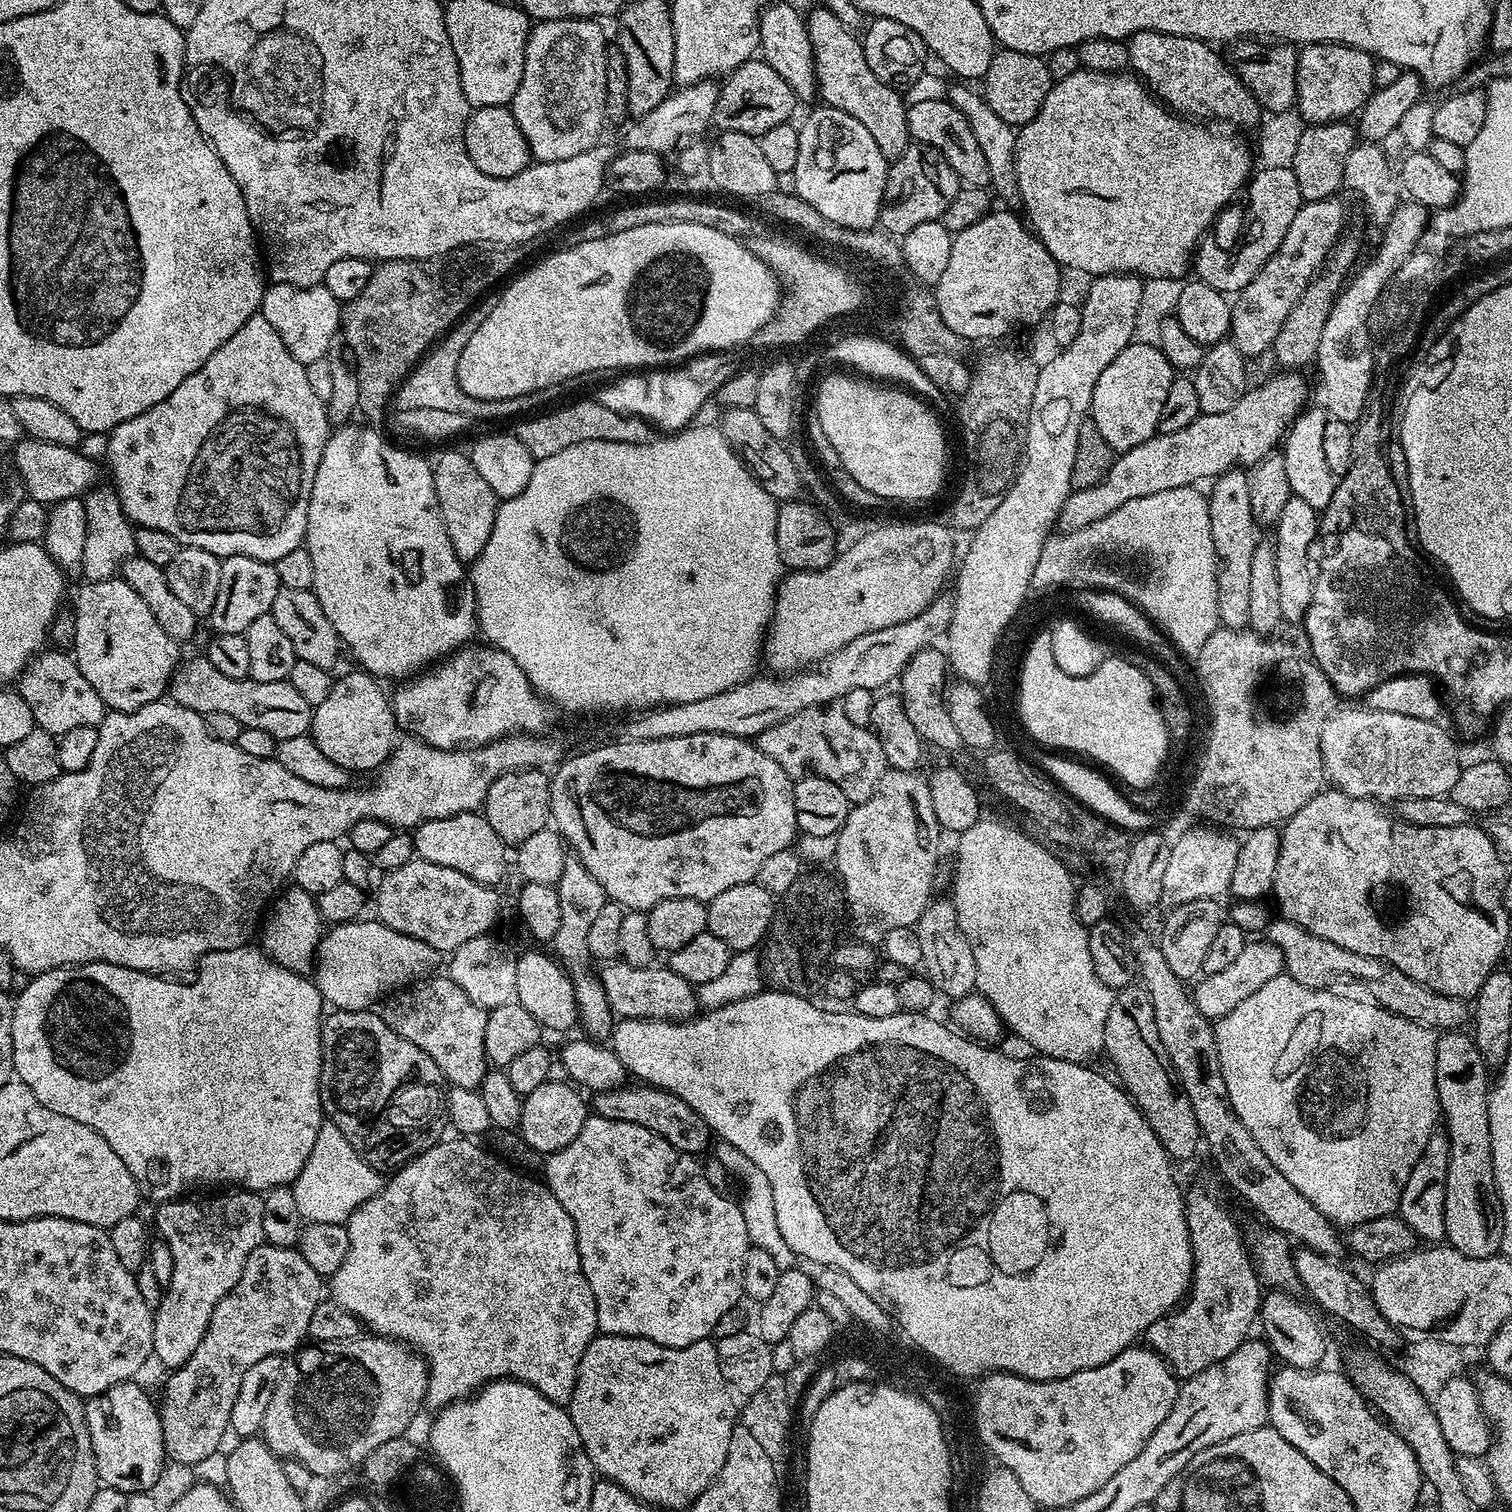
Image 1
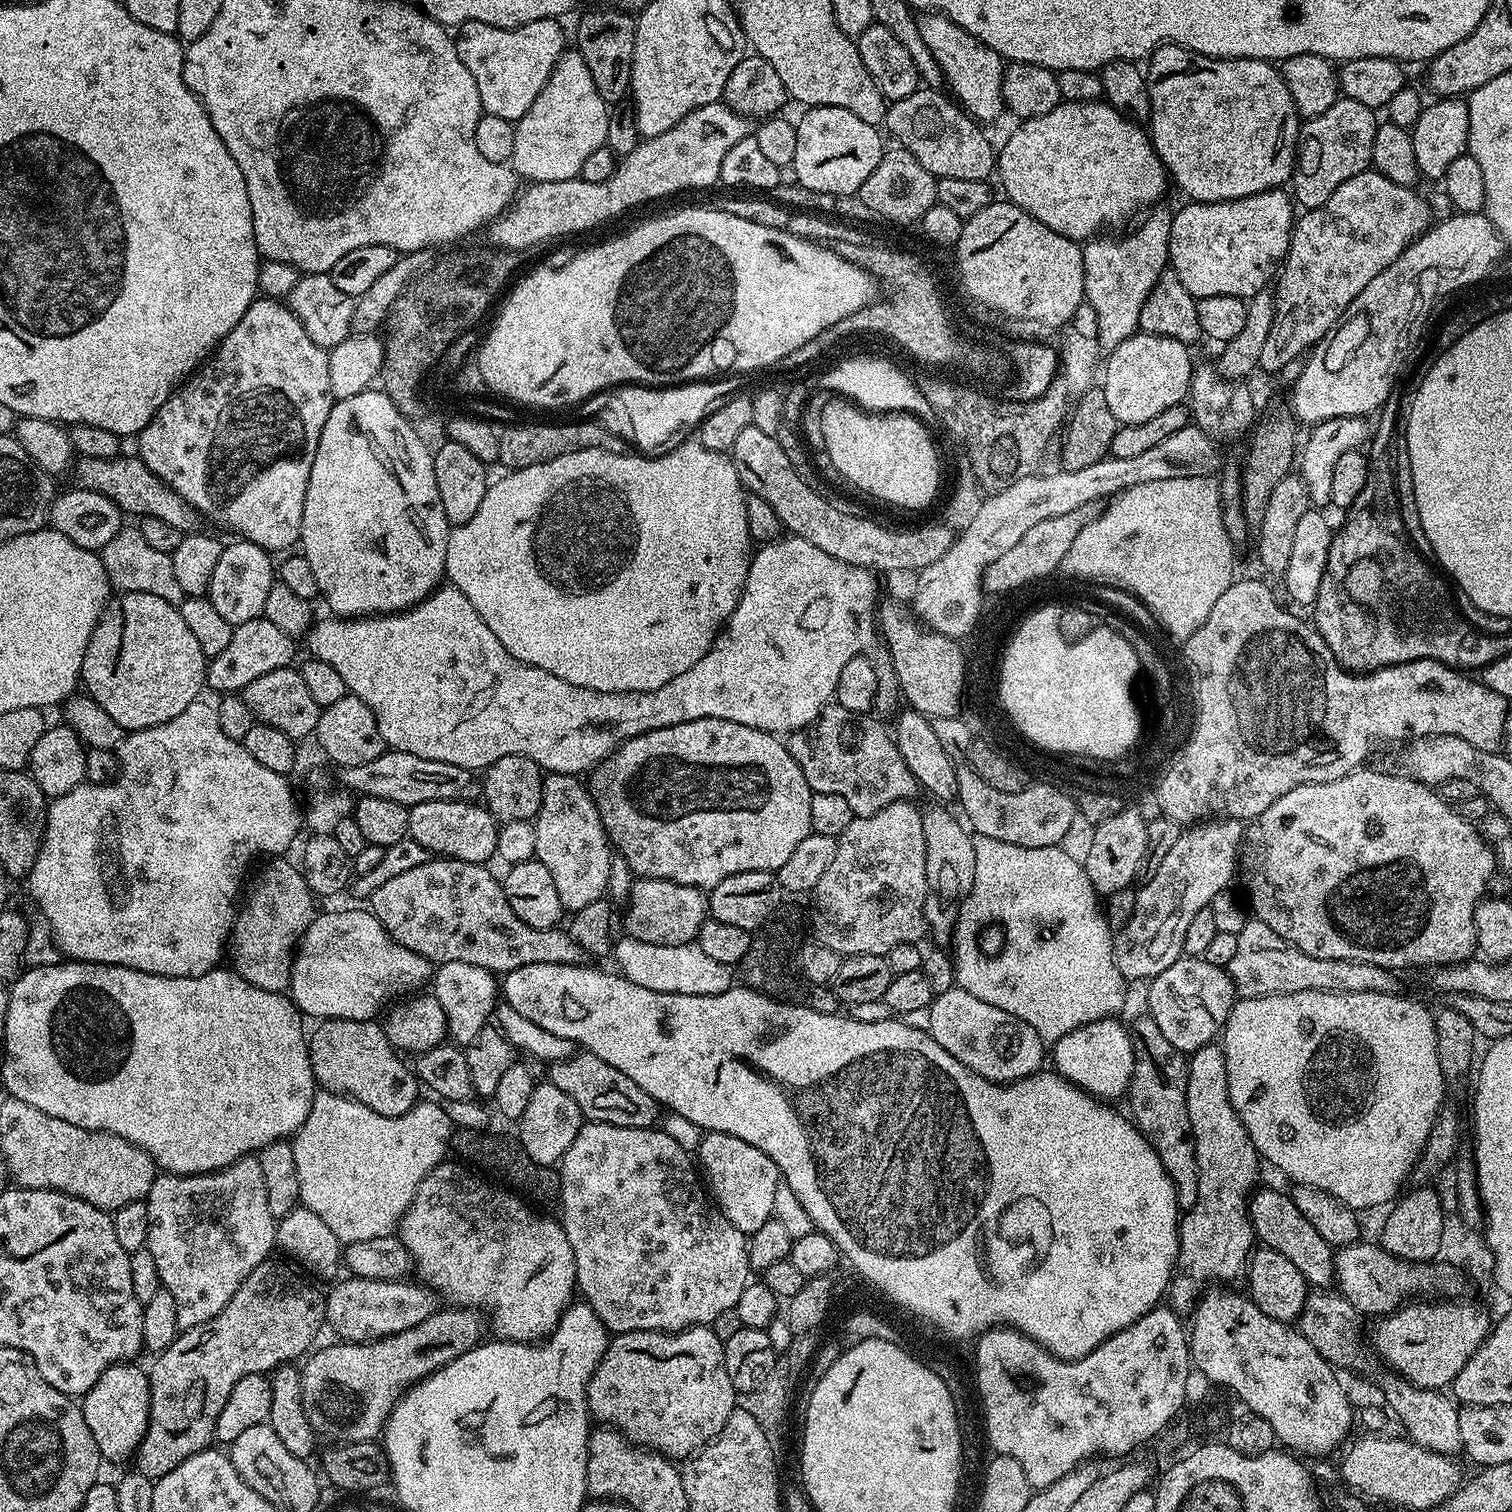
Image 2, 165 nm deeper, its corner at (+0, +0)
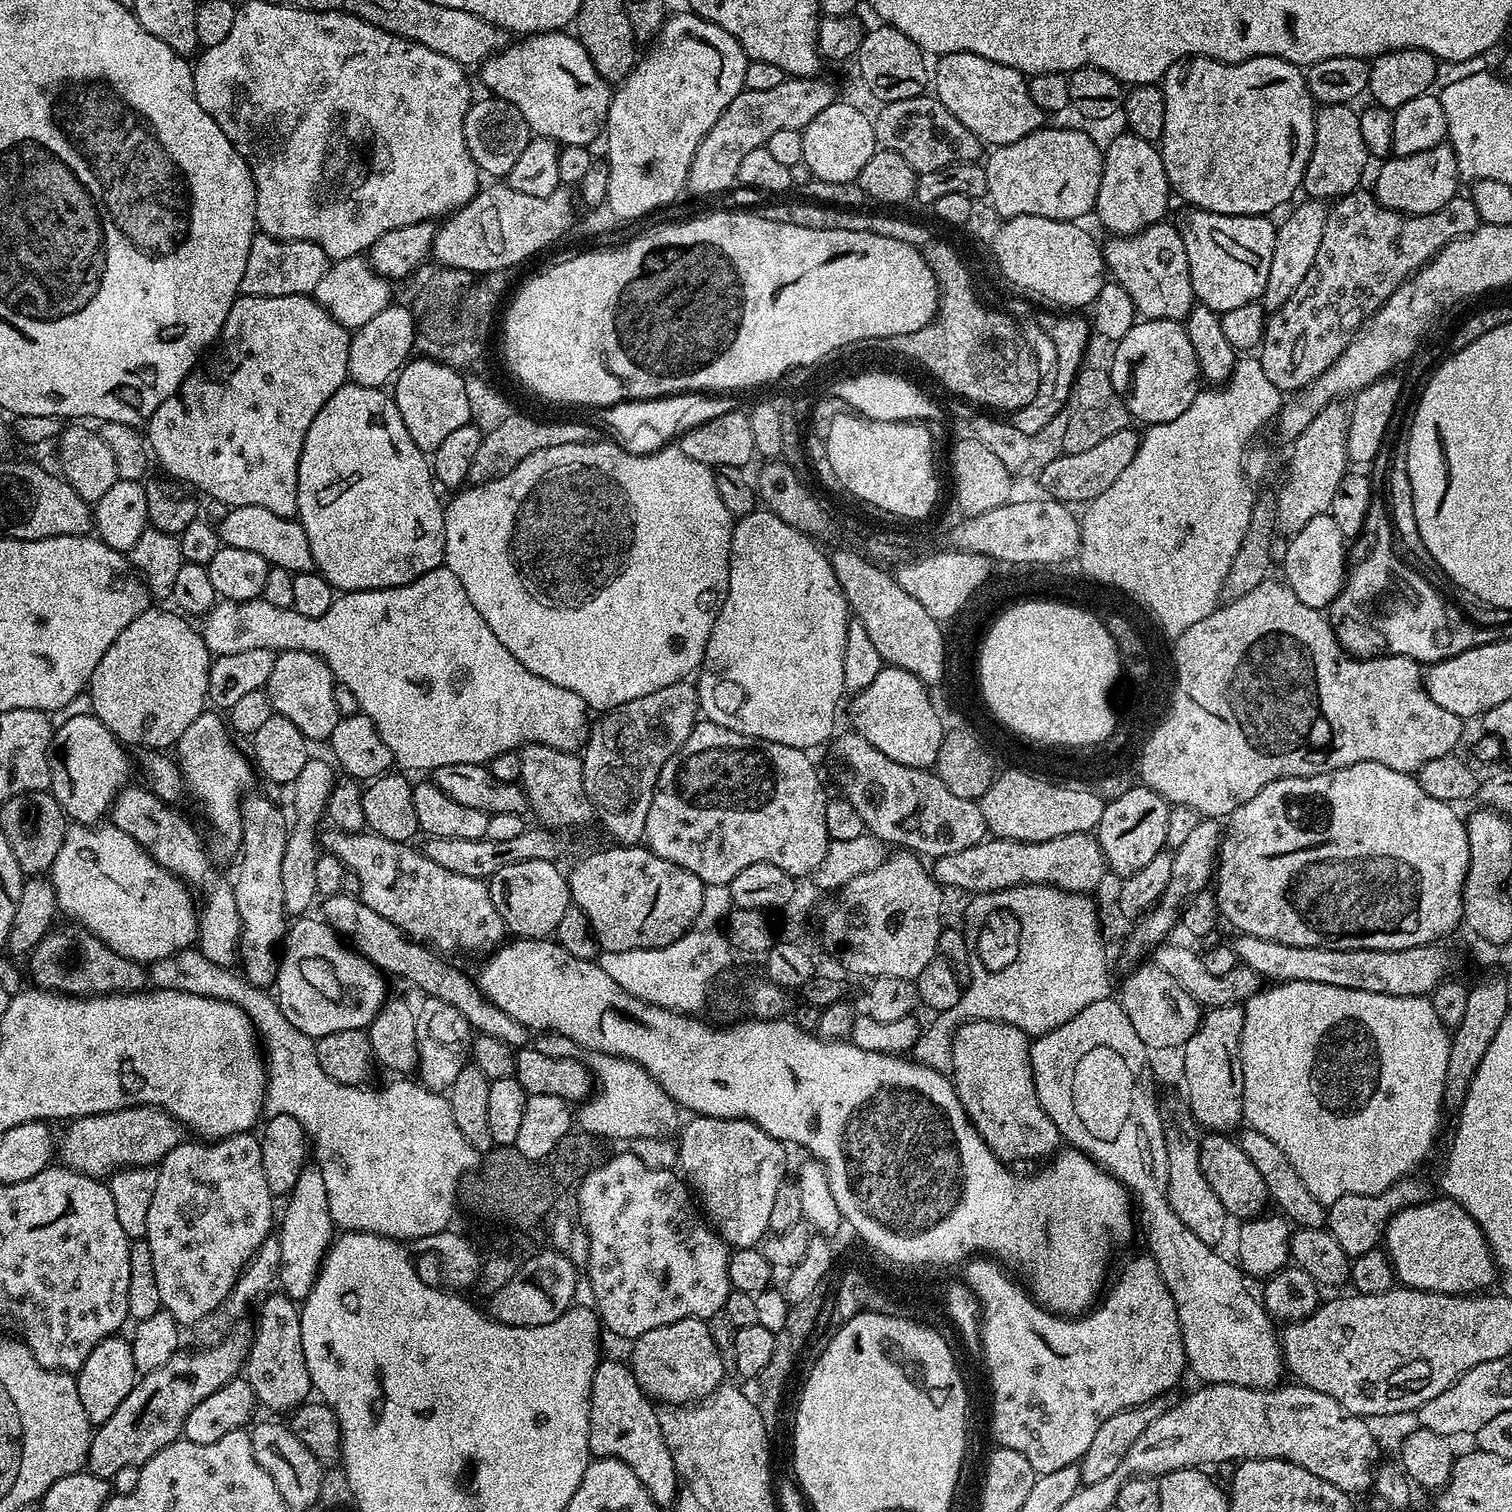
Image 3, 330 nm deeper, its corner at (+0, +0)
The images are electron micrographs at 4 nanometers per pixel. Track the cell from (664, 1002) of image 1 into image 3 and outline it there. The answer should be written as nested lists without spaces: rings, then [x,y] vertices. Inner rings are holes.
[[[328,830],[325,836],[323,833],[322,844],[344,863],[351,875],[352,872],[356,875],[360,900],[366,902],[370,910],[382,914],[382,918],[394,922],[394,926],[412,940],[444,954],[488,954],[499,948],[505,939],[502,914],[498,914],[498,906],[494,906],[485,881],[454,874],[430,862],[419,847],[411,848],[411,843],[394,842],[367,830],[354,833]]]

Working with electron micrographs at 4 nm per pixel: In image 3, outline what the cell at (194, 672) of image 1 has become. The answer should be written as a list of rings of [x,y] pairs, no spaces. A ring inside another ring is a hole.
[[[294,650],[277,655],[274,670],[270,670],[266,691],[275,715],[290,718],[290,722],[294,722],[294,726],[298,726],[298,730],[302,730],[302,734],[310,742],[328,742],[331,741],[334,726],[338,726],[341,717],[338,706],[334,706],[335,685],[330,666],[326,666],[320,656],[306,650]]]

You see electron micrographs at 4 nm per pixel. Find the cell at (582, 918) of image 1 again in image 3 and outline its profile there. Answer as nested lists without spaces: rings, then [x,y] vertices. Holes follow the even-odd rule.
[[[525,744],[519,749],[522,762],[522,774],[518,781],[524,789],[531,815],[536,815],[541,825],[553,830],[573,830],[579,824],[584,824],[593,819],[592,803],[586,794],[586,786],[582,782],[582,762],[576,752],[558,750],[554,746],[545,744]]]

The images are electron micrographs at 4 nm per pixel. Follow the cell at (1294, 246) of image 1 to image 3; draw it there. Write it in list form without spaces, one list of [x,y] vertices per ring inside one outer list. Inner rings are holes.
[[[1364,191],[1351,192],[1331,205],[1314,266],[1290,294],[1290,302],[1267,317],[1258,359],[1266,378],[1282,394],[1299,393],[1314,383],[1403,280],[1434,259],[1450,241],[1481,225],[1474,202],[1464,194],[1450,198],[1442,210],[1407,216],[1383,208],[1371,191]]]

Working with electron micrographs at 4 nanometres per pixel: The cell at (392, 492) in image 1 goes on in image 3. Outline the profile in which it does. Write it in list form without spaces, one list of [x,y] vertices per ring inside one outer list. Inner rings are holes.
[[[344,383],[310,422],[298,462],[296,516],[306,530],[306,538],[310,538],[315,571],[341,593],[401,588],[444,564],[445,505],[442,500],[440,504],[432,465],[425,452],[414,446],[395,399],[386,393]]]

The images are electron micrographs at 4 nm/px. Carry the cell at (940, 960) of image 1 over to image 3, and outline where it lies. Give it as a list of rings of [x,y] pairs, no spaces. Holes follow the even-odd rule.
[[[967,1020],[954,1032],[952,1044],[950,1079],[968,1120],[988,1149],[1005,1162],[1051,1157],[1061,1147],[1062,1137],[1038,1102],[1027,1034],[1002,1022]]]

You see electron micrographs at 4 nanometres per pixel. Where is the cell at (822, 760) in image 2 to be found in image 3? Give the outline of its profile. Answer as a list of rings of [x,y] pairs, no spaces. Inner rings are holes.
[[[855,730],[847,731],[841,736],[839,733],[834,740],[836,756],[848,771],[844,776],[843,795],[858,810],[869,833],[888,846],[915,852],[921,858],[958,854],[958,850],[966,850],[966,846],[985,839],[984,819],[977,801],[950,794],[935,771],[902,766],[894,758],[886,758],[882,750],[874,750]]]

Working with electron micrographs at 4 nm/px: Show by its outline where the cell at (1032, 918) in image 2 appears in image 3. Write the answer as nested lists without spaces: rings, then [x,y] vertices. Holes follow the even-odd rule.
[[[1020,884],[1012,888],[1003,888],[997,892],[981,892],[973,895],[968,904],[968,909],[964,912],[964,924],[962,931],[965,938],[966,950],[969,958],[969,976],[966,987],[960,993],[958,1006],[951,1007],[942,1013],[935,1013],[929,1026],[926,1026],[911,1049],[913,1059],[920,1064],[930,1066],[931,1069],[938,1070],[944,1075],[951,1075],[953,1070],[953,1044],[954,1032],[967,1020],[990,1020],[992,1022],[1002,1022],[1010,1026],[1018,1026],[1029,1038],[1035,1038],[1070,1022],[1086,1006],[1090,1006],[1099,1000],[1109,999],[1108,992],[1108,956],[1104,953],[1104,940],[1100,937],[1100,924],[1096,921],[1096,908],[1092,905],[1091,895],[1082,892],[1067,892],[1066,889],[1052,887],[1049,884]]]

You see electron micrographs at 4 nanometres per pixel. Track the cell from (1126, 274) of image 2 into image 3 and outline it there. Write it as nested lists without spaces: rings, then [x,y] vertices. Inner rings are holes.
[[[1131,134],[1116,136],[1103,149],[1104,169],[1098,190],[1094,216],[1100,219],[1105,233],[1114,236],[1133,236],[1135,232],[1161,223],[1168,212],[1170,189],[1160,149],[1153,141]]]

